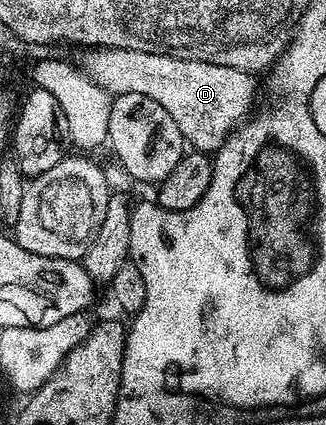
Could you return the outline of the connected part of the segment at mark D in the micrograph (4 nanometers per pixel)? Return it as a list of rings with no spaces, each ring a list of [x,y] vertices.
[[[90,48],[83,54],[86,55],[82,58],[82,66],[80,65],[81,73],[112,96],[139,94],[148,96],[148,100],[156,100],[156,104],[160,104],[164,108],[164,112],[168,112],[168,116],[172,116],[172,120],[180,128],[183,139],[189,145],[191,142],[190,146],[195,151],[217,152],[226,142],[226,137],[235,133],[239,123],[251,113],[250,105],[254,102],[255,75],[245,70],[228,68],[220,64],[208,64],[200,60],[173,58],[156,52]]]

